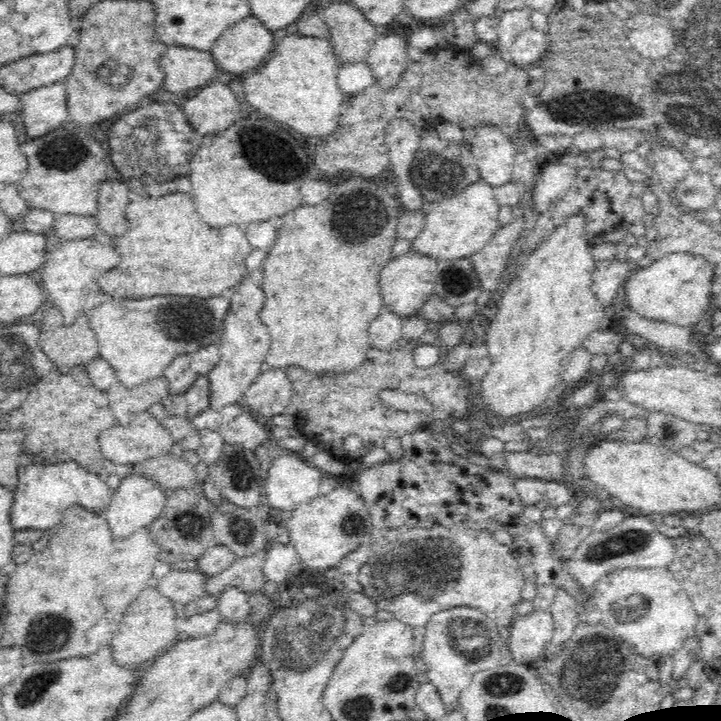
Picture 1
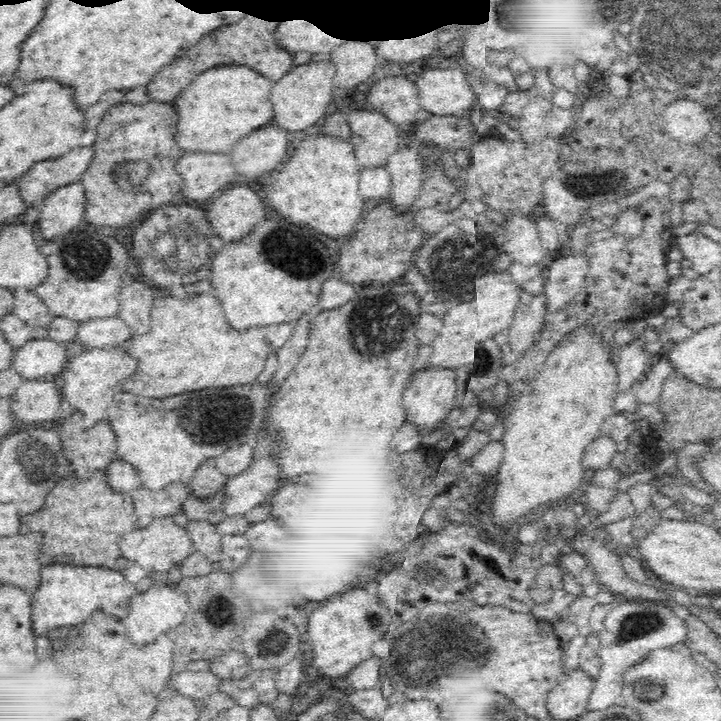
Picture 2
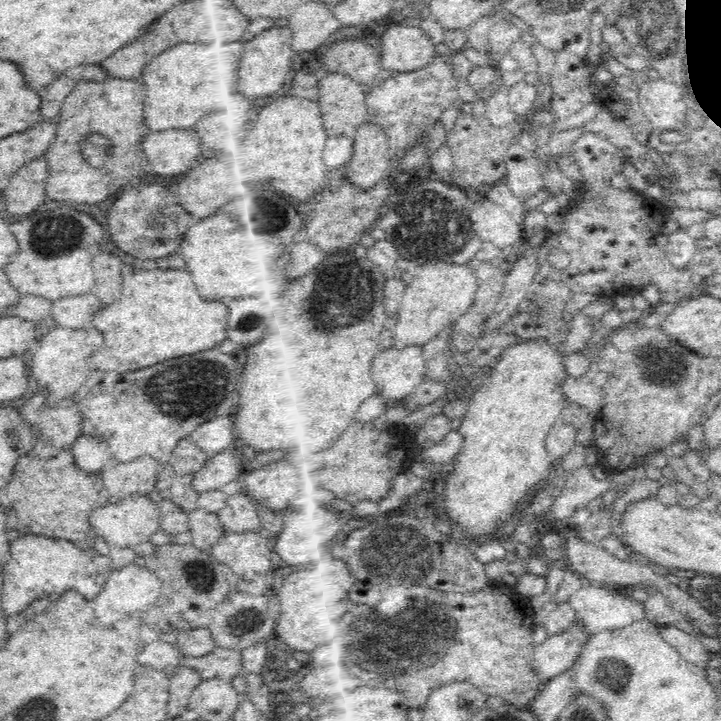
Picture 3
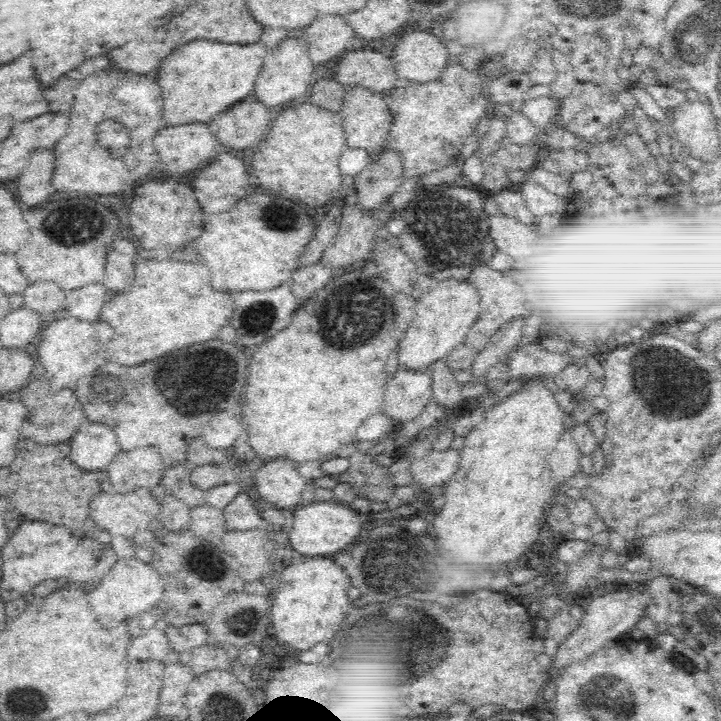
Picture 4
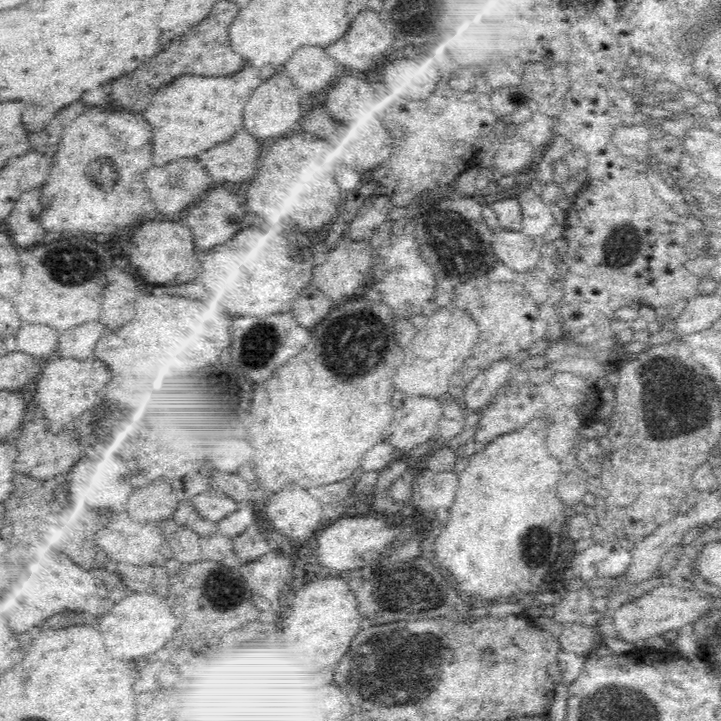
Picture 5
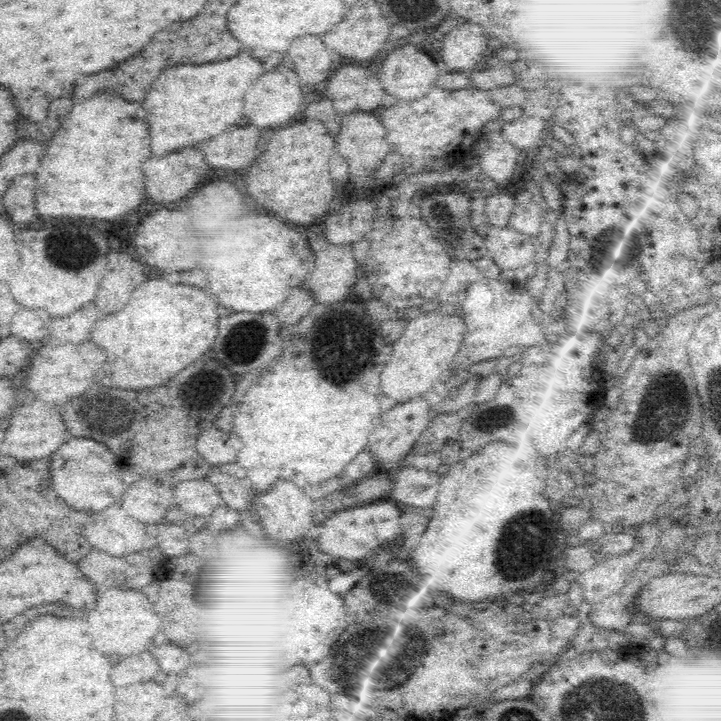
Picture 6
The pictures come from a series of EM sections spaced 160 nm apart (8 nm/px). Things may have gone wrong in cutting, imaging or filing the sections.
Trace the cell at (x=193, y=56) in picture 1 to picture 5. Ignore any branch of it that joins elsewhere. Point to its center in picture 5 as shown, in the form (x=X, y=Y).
(x=173, y=189)

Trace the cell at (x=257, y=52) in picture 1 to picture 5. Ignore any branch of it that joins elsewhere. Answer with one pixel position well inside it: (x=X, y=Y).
(x=237, y=160)

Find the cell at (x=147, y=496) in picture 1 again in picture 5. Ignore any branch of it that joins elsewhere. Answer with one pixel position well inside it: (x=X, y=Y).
(x=137, y=628)

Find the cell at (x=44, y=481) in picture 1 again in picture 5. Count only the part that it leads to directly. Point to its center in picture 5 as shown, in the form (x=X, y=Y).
(x=50, y=583)

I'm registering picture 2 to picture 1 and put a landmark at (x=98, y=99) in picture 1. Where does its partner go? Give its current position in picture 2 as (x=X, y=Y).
(x=122, y=192)

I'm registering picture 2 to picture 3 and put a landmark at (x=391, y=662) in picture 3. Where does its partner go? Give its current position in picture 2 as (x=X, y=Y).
(x=423, y=686)

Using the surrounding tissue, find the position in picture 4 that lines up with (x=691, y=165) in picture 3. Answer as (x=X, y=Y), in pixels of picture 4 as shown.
(x=710, y=181)

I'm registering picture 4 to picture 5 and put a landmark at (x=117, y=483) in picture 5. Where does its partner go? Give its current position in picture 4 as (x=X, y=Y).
(x=108, y=463)

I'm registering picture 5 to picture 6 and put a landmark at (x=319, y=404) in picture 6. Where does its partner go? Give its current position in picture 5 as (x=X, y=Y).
(x=329, y=415)

